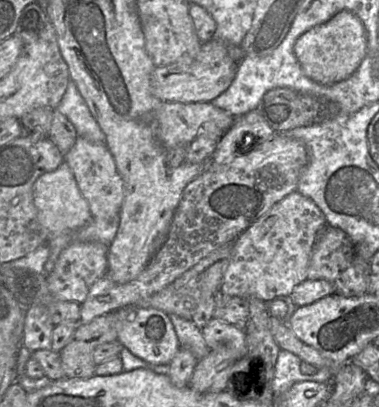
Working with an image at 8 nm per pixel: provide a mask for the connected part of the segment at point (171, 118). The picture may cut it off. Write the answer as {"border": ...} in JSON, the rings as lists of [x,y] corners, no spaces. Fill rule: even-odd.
{"border":[[[161,102],[156,109],[158,139],[167,148],[188,146],[204,124],[213,122],[227,130],[235,117],[211,102]]]}

